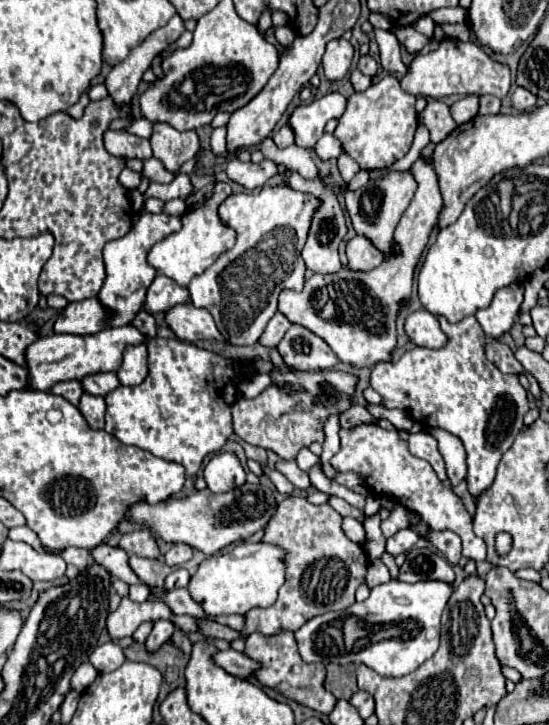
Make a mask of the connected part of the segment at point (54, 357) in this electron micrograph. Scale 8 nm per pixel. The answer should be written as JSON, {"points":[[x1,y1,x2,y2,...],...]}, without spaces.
{"points":[[109,327,95,335,49,335,39,337,25,349,27,363,27,387,35,391,49,391,59,381,83,379,85,375,101,373,101,371,117,371,123,361,123,349,127,345,137,345,139,341,147,341,135,327]]}

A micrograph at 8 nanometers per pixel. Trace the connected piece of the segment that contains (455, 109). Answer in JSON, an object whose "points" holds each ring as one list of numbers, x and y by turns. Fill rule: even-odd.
{"points":[[469,95,469,97,465,97,465,99,451,105,451,115,453,115,457,125,463,125,463,123,471,121,477,115,477,107,479,107,479,97]]}

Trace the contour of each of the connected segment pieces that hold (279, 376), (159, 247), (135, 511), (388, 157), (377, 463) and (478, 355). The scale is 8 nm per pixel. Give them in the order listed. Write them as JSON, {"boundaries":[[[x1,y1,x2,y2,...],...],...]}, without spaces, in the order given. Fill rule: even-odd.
{"boundaries":[[[271,369,269,377,273,379,271,385,253,399,237,399,233,405,233,431,247,443,271,449,281,459,295,459,301,447,309,447,311,443,323,443,325,431,323,425,327,417,341,415,353,405,353,393,357,385,357,375,347,371,297,371,297,369]],[[217,181,215,187,213,187,213,195,209,199,205,199,205,203,201,207,191,207,183,213,181,217,181,231,173,233,171,237,159,241,151,251,149,251,149,257,147,261,157,269,157,273,161,275,167,275,171,279,175,279,179,285,187,287,189,281,203,273,209,265,213,265,221,253,229,251,235,241,237,241,237,233,235,229,231,229,221,217,219,217,219,205,231,195,231,185,229,183,221,183]],[[245,483,243,487,229,493,227,499,225,493,217,495,211,493,209,489,203,489,183,499,169,499,157,505,133,505,131,511,127,513,127,519,145,523,157,539,171,543,187,543,203,551,205,555,213,555,219,549,235,541,245,541,253,533,261,531,271,519,275,507,277,507,275,493,267,485]],[[387,75,379,83,373,83,367,91,353,93,347,99,347,107,339,119,335,137,341,141,343,151,351,155,361,169,371,171,387,167,409,151,411,131,409,135,401,135,401,123,411,123,411,111,415,111,415,97,405,93,393,75],[383,129,391,131,383,135]],[[361,425,355,429,341,429,341,449,331,459,337,471,355,471,375,495,395,497,403,507,417,511,421,519,433,529,449,529,463,541,463,557,473,561,485,561,485,541,473,533,473,519,465,511,461,499,443,485,433,467,419,457,413,457,407,443,399,439,397,431,385,431,379,425]],[[437,315,437,321,449,343,443,349,413,347,397,361,377,363,371,373,371,387,383,397,385,407,405,409,415,421,421,415,421,423,445,429,463,441,467,451,467,485,477,499,495,479,501,455,521,431,529,399,517,375,503,375,485,357,487,337,473,315,459,323,449,323,443,315]]]}

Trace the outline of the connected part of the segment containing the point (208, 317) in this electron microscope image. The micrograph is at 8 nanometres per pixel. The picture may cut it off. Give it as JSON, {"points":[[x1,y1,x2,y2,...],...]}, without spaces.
{"points":[[193,303,173,305,165,313,165,323,181,341,195,343,199,339,209,339,209,341,223,343,223,337,215,327,213,315,205,307,195,307]]}

